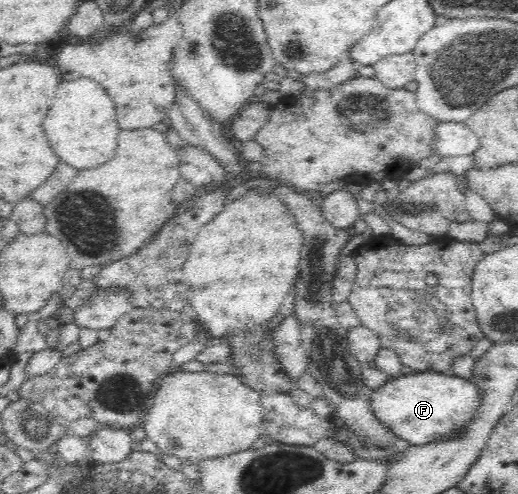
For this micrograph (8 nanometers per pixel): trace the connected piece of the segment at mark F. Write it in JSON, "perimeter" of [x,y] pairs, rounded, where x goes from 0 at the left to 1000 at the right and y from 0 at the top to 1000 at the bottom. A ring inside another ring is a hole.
{"perimeter":[[[801,753],[757,763],[714,800],[726,846],[790,901],[822,901],[884,881],[929,828],[931,794],[915,773],[873,757]]]}

